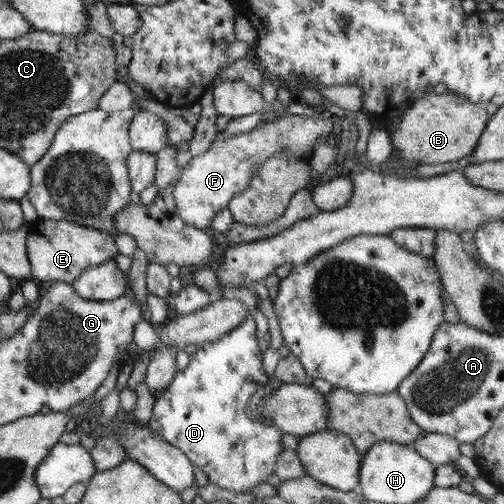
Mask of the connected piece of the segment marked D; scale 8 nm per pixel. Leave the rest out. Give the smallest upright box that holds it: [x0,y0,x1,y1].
[147,315,284,492]

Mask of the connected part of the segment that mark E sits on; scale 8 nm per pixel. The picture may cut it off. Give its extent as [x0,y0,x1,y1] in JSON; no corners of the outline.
[26,219,119,285]

